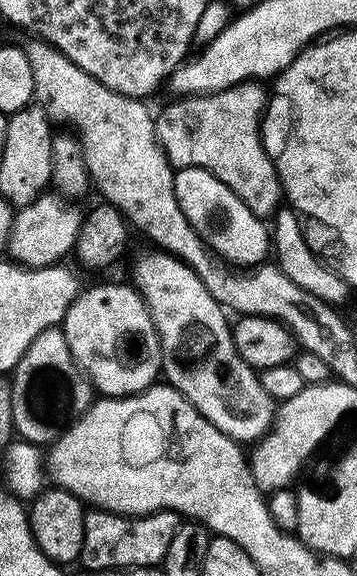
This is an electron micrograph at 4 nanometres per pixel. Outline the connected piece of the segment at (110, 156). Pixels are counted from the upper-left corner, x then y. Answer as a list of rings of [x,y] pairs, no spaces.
[[[39,39],[29,40],[26,52],[34,67],[36,101],[53,122],[76,129],[84,147],[88,176],[103,200],[128,218],[133,230],[145,233],[153,246],[168,251],[172,247],[172,221],[184,221],[176,194],[177,170],[173,169],[156,133],[157,118],[144,101],[123,97],[98,83],[82,67],[70,63],[54,46]]]

